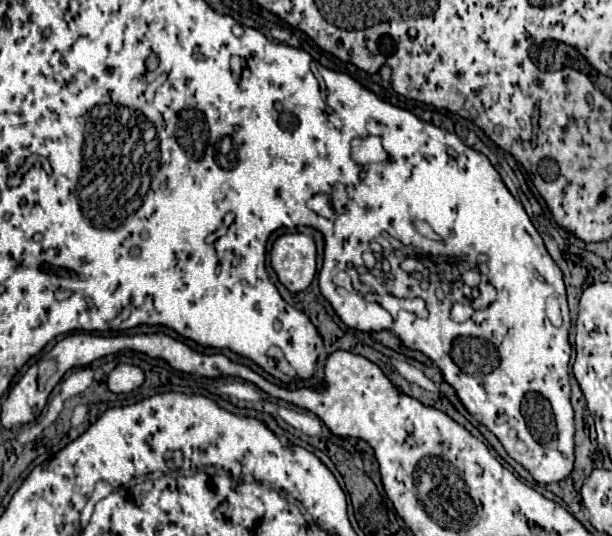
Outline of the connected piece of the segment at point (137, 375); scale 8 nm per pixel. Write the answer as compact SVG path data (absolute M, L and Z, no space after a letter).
M118 364L108 374L108 388L116 394L130 392L144 382L144 372L134 364Z

